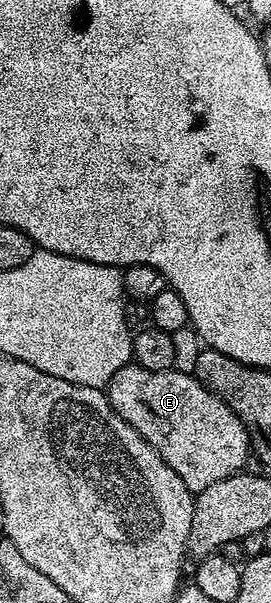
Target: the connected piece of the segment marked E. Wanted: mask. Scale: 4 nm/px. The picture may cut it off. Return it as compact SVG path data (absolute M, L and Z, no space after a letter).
M132 362L125 365L121 370L117 370L117 374L113 374L113 378L107 383L105 391L107 393L107 400L111 403L113 410L125 422L129 422L129 426L133 426L133 430L137 430L137 434L141 434L141 438L145 438L145 442L149 442L149 446L153 446L157 450L157 454L174 472L177 473L181 478L181 482L185 482L185 486L192 494L197 494L201 490L213 486L213 482L236 475L236 473L246 465L243 463L247 460L247 452L249 456L249 437L247 434L247 427L237 418L237 414L233 414L233 410L228 404L224 404L223 401L218 400L218 398L215 397L205 385L195 379L194 375L178 372L176 370L170 372L154 372L153 370L145 370L141 365Z

